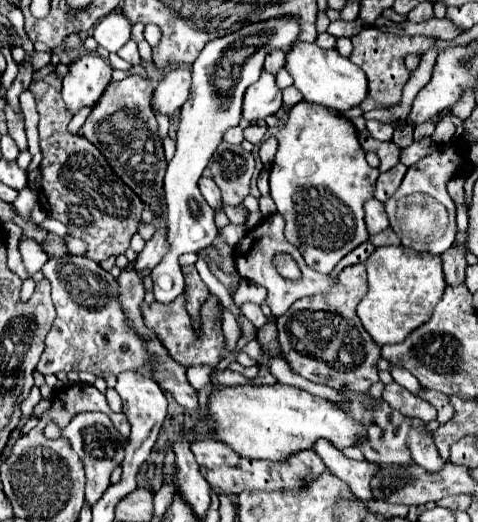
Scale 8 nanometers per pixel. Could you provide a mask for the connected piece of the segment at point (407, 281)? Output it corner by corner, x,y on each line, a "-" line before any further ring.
403,245
377,247
365,261
369,291
357,307
357,315
373,341
383,347
403,341
413,329
423,325
445,291
441,259
431,253
415,253

